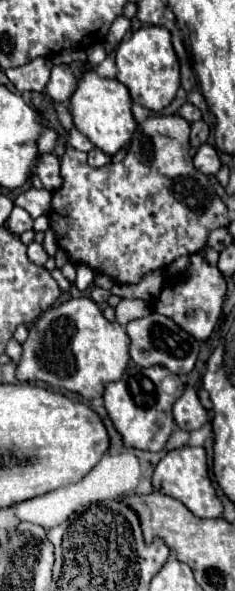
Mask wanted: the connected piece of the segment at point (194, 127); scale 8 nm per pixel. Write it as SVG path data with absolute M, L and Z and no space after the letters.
M195 121L191 123L191 147L199 147L207 141L207 135L209 135L209 127L205 121Z

